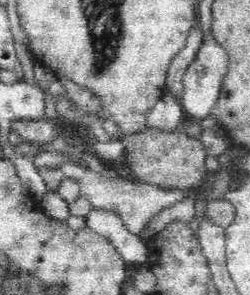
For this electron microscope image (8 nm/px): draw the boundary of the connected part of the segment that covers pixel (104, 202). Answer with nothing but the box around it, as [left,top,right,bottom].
[58,161,184,235]

